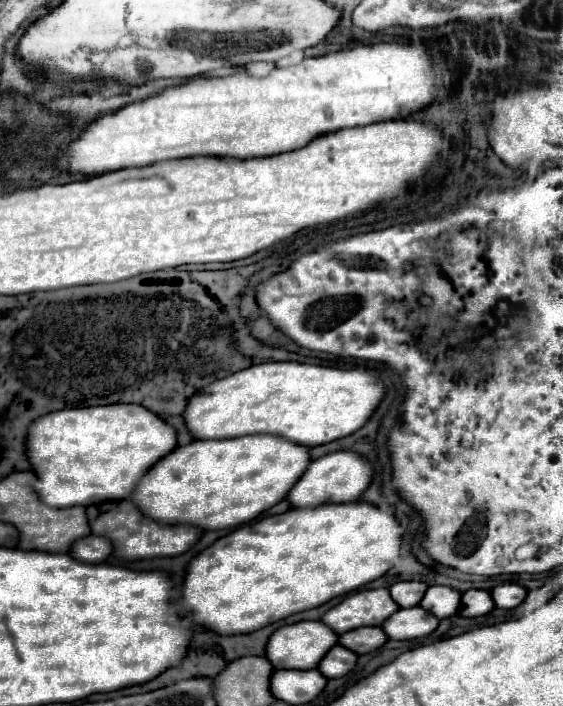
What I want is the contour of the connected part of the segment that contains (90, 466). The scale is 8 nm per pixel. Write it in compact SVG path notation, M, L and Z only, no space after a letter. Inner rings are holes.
M140 405L62 409L38 417L26 435L26 457L38 475L38 497L48 507L74 507L124 499L140 477L176 447L174 429Z

